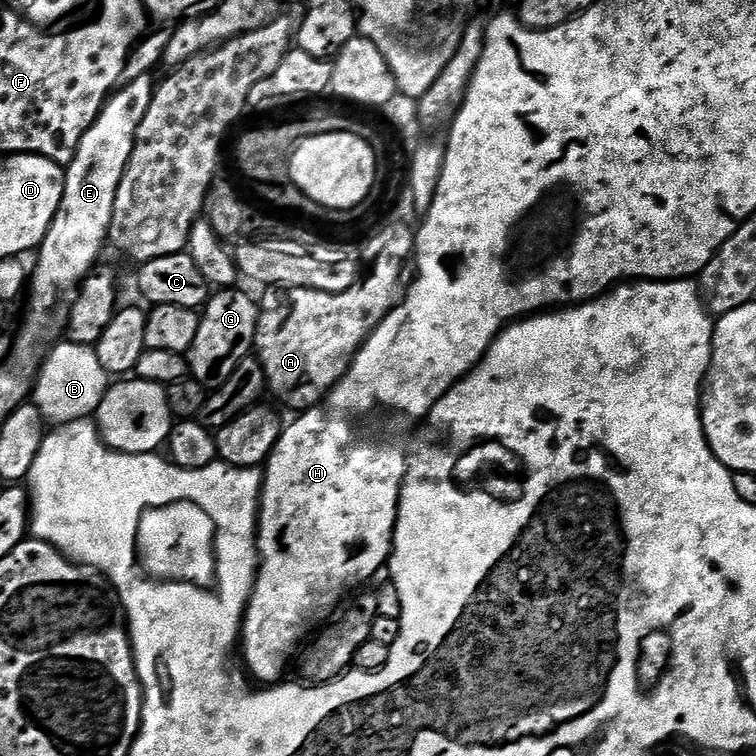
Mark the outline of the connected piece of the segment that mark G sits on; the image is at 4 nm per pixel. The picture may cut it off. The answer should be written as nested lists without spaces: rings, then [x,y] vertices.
[[[233,286],[213,291],[209,295],[208,303],[200,312],[200,325],[194,337],[194,346],[190,346],[186,354],[191,379],[197,380],[206,390],[221,388],[226,378],[238,370],[238,362],[249,356],[256,343],[260,305],[238,289]]]

